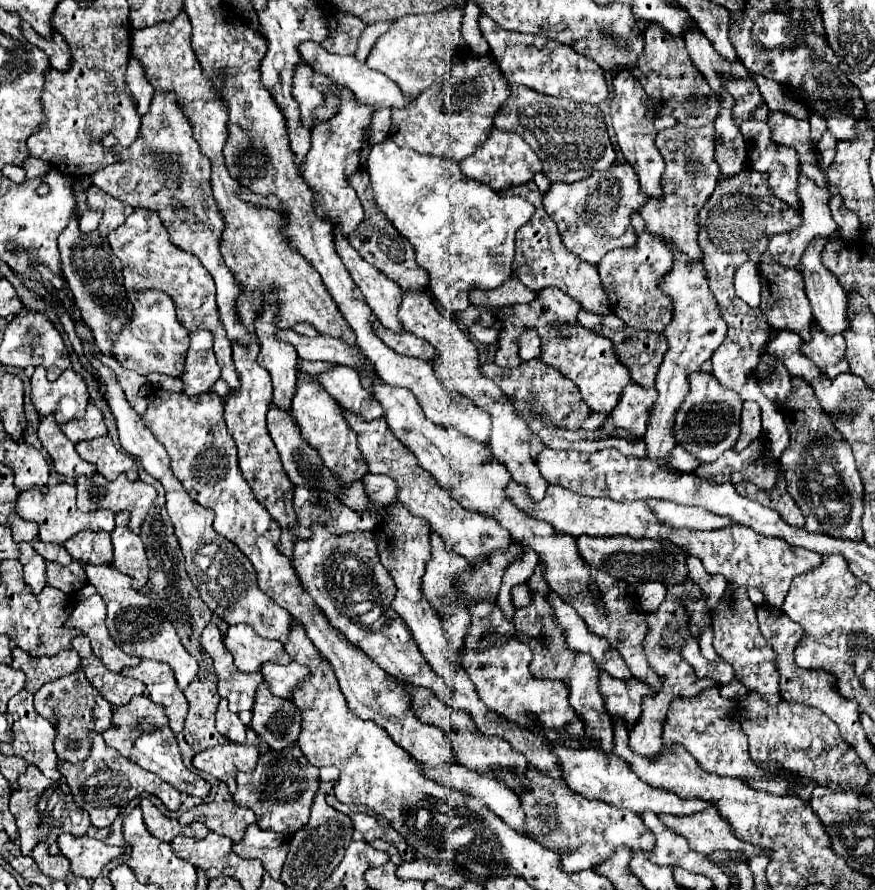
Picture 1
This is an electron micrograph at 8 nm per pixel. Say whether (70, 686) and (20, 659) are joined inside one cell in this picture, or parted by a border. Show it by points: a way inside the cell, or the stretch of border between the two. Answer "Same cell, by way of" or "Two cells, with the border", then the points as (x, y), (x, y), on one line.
Two cells, with the border (33, 693), (42, 689), (42, 686), (48, 685), (48, 682), (58, 681), (60, 678), (68, 676), (68, 674), (73, 674), (81, 667)

